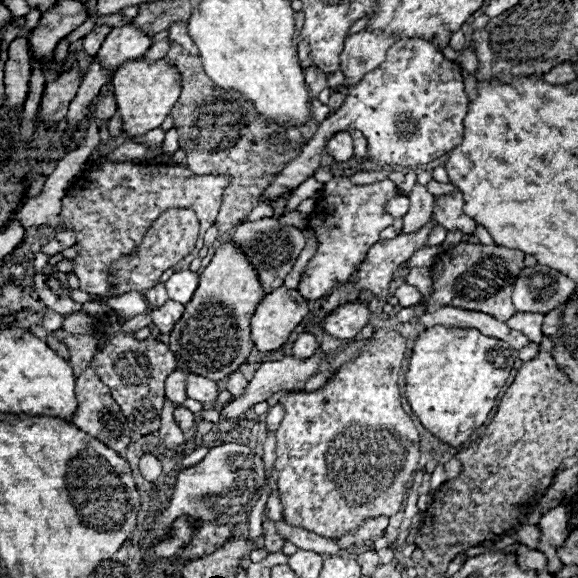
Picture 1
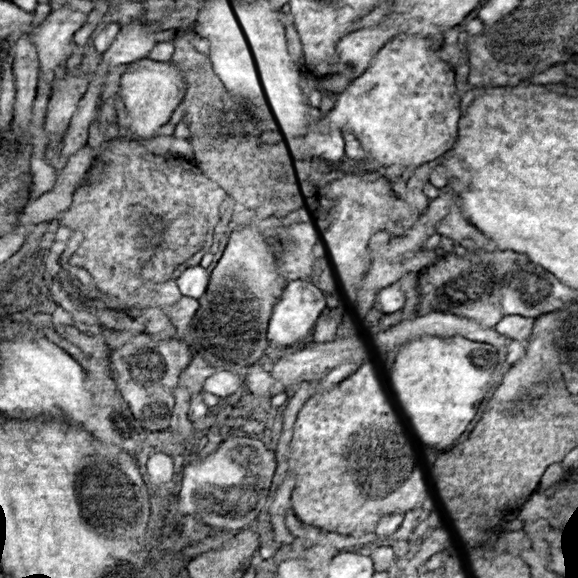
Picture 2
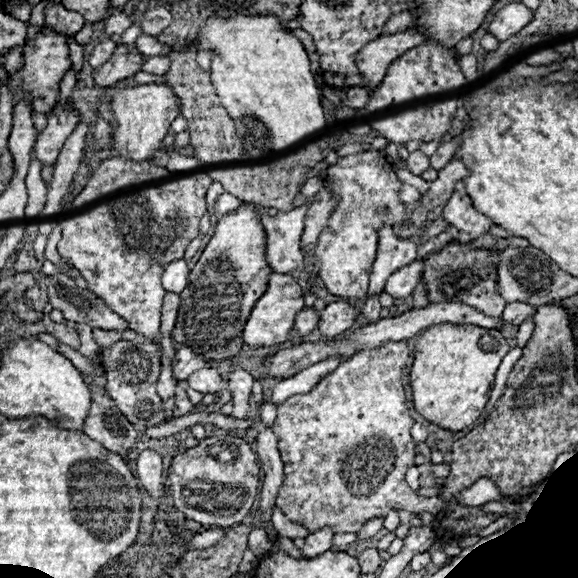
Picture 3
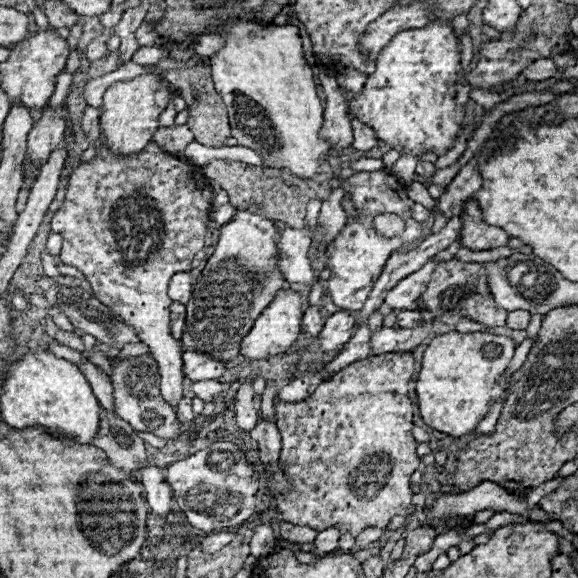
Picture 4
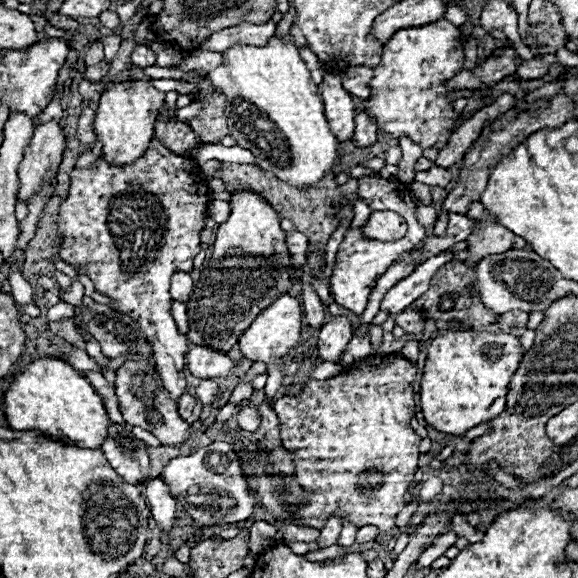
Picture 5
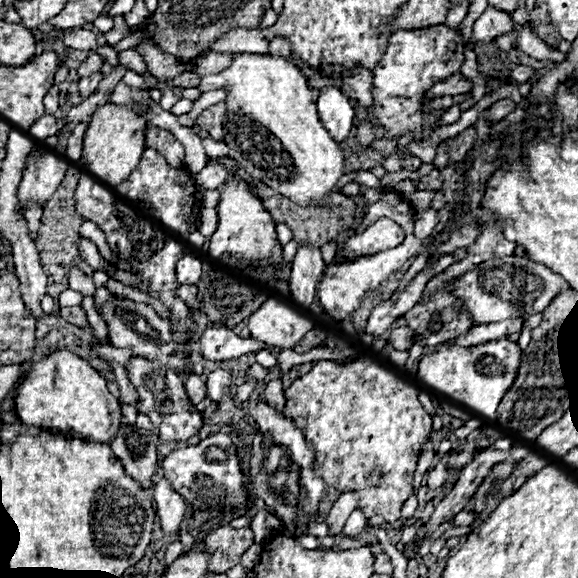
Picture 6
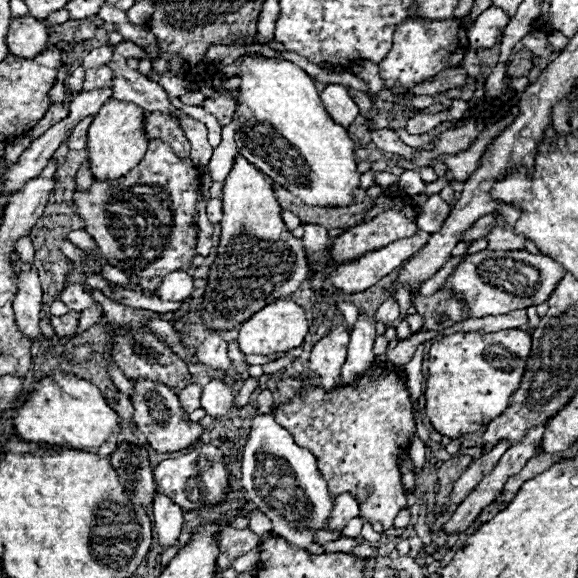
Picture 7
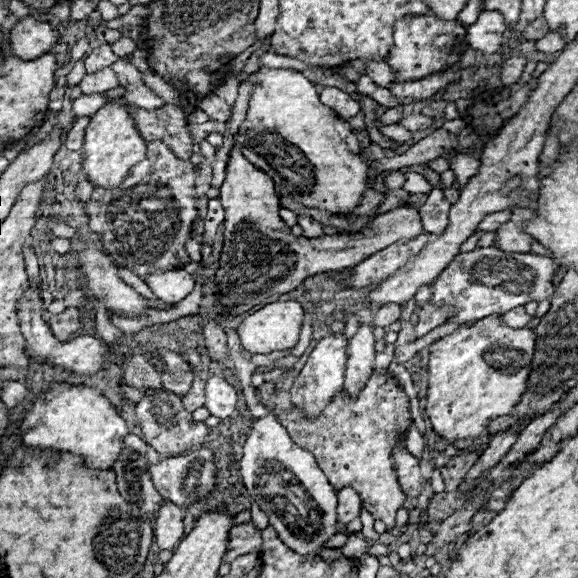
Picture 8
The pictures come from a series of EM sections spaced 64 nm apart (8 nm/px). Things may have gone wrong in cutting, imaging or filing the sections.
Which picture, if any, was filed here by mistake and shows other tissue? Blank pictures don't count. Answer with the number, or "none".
none

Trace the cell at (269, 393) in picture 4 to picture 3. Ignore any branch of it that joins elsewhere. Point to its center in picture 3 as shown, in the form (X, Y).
(268, 415)

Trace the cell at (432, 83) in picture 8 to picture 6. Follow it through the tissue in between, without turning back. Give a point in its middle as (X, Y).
(456, 86)

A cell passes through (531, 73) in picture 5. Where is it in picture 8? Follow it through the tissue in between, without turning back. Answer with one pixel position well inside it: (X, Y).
(514, 67)

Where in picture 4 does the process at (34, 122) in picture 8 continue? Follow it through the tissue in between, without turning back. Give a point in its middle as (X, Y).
(29, 78)

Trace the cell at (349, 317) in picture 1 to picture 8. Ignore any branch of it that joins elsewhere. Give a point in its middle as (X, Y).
(322, 380)

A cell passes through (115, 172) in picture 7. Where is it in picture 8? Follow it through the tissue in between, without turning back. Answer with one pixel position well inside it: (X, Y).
(113, 145)

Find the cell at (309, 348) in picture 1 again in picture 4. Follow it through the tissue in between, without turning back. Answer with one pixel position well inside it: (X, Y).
(312, 321)

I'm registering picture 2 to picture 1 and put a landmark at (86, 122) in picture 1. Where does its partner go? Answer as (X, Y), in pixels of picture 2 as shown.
(96, 118)

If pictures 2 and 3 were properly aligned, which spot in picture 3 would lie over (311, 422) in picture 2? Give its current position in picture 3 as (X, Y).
(291, 422)

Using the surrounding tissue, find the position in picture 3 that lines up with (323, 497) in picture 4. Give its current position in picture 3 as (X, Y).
(321, 492)

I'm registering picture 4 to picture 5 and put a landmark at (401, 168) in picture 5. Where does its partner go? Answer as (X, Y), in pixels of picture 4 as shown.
(401, 168)

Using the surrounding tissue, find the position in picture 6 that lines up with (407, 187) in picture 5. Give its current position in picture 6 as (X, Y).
(403, 193)

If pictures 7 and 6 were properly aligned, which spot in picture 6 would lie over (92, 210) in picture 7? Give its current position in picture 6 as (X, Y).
(100, 198)

